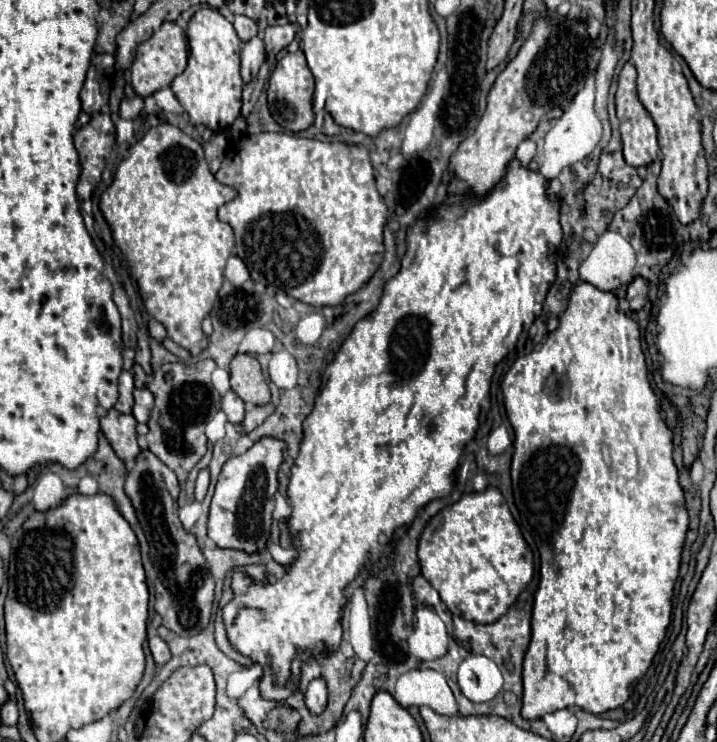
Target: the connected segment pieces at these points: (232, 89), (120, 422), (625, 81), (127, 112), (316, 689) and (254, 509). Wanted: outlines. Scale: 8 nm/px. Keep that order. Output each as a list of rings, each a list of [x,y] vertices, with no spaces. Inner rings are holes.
[[[201,8],[193,14],[187,26],[187,38],[189,64],[185,72],[173,80],[171,90],[189,114],[191,124],[203,124],[213,132],[219,132],[231,126],[241,112],[241,40],[233,24],[219,10],[213,8]]]
[[[111,408],[103,418],[101,418],[101,430],[105,438],[109,440],[111,448],[115,454],[123,460],[129,462],[137,452],[141,450],[135,438],[135,418],[131,414],[123,414],[115,408]]]
[[[627,62],[619,74],[619,88],[615,96],[617,104],[617,118],[621,122],[621,140],[623,140],[623,156],[625,162],[631,166],[647,166],[653,160],[659,158],[659,142],[657,142],[657,128],[653,124],[653,118],[637,98],[637,72],[631,62]]]
[[[127,84],[127,86],[125,86],[125,96],[123,96],[123,100],[121,100],[119,116],[125,118],[125,120],[131,120],[131,118],[135,118],[135,116],[141,112],[141,108],[143,108],[143,98],[137,96],[137,94],[133,92],[133,88]]]
[[[311,680],[309,682],[309,688],[305,692],[305,704],[309,708],[309,712],[313,716],[319,716],[323,714],[325,706],[327,706],[327,686],[325,686],[325,680]]]
[[[263,436],[245,454],[233,456],[225,462],[209,510],[209,538],[217,546],[245,552],[255,552],[265,546],[271,528],[275,492],[279,488],[277,472],[285,460],[285,448],[287,444],[283,440]]]

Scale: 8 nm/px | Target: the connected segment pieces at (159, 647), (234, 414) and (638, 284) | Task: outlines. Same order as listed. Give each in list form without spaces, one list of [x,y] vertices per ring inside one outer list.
[[[159,636],[149,638],[149,650],[151,650],[151,654],[153,654],[153,660],[155,660],[159,666],[165,664],[165,662],[169,660],[169,656],[171,656],[169,646],[167,646]]]
[[[227,392],[221,400],[221,410],[227,414],[227,420],[233,424],[239,424],[245,416],[245,402],[235,394],[235,392]]]
[[[637,276],[629,288],[627,288],[627,302],[631,306],[631,310],[641,310],[647,302],[647,290],[649,290],[649,284],[645,278]]]

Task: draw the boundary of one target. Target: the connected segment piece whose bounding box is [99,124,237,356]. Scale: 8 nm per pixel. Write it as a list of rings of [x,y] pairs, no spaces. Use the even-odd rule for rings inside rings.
[[[173,124],[151,128],[131,146],[129,156],[117,166],[111,186],[99,198],[99,208],[111,228],[115,244],[129,262],[147,312],[165,326],[173,342],[187,348],[193,356],[201,354],[209,344],[207,336],[201,332],[201,320],[211,312],[223,284],[225,262],[233,250],[233,230],[227,222],[217,218],[217,210],[233,198],[237,198],[237,190],[215,180],[205,162],[201,144]]]

